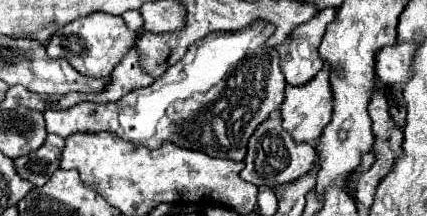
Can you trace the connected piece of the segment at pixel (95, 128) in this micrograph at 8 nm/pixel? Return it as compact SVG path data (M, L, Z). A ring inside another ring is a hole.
M257 19L239 31L209 33L201 41L193 43L187 49L185 57L175 65L171 65L165 71L165 75L155 79L155 83L151 83L149 87L133 89L115 103L105 103L105 105L79 103L71 107L71 111L47 111L45 113L47 131L59 137L69 137L79 131L83 133L111 131L121 139L131 141L135 145L143 145L147 149L157 149L165 141L169 141L183 149L203 151L219 159L243 161L247 153L247 141L257 129L257 125L263 123L269 117L269 113L279 109L279 105L283 103L285 77L281 71L281 57L277 49L267 45L267 39L273 35L273 31L275 31L273 23L269 25L267 21Z

